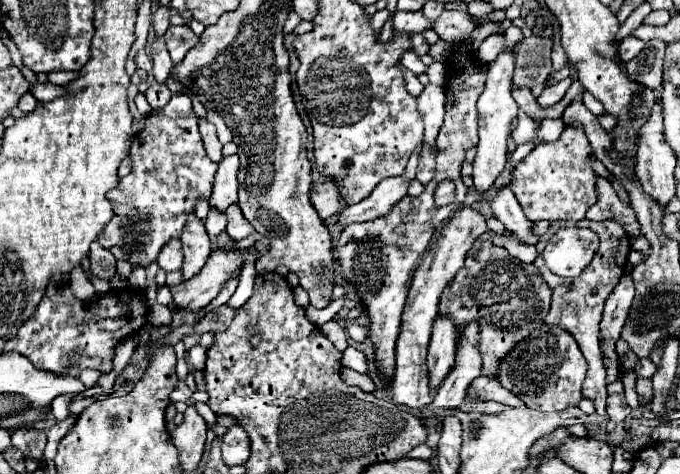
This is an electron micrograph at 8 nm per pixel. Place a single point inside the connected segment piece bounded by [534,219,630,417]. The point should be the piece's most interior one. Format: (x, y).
(577, 304)

